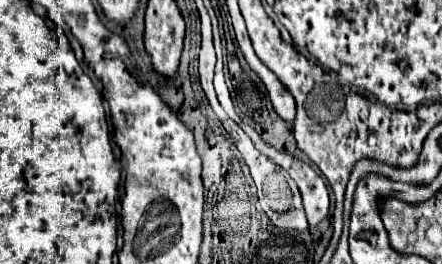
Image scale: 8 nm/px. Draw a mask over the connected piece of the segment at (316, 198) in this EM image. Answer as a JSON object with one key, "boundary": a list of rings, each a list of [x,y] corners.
{"boundary":[[[266,146],[264,150],[268,150],[266,156],[270,160],[280,164],[296,180],[302,192],[308,224],[316,226],[318,222],[322,222],[328,216],[330,198],[328,198],[328,188],[320,178],[320,174],[308,162],[298,160],[296,156],[288,156],[288,152],[276,152],[276,148],[266,148]]]}

